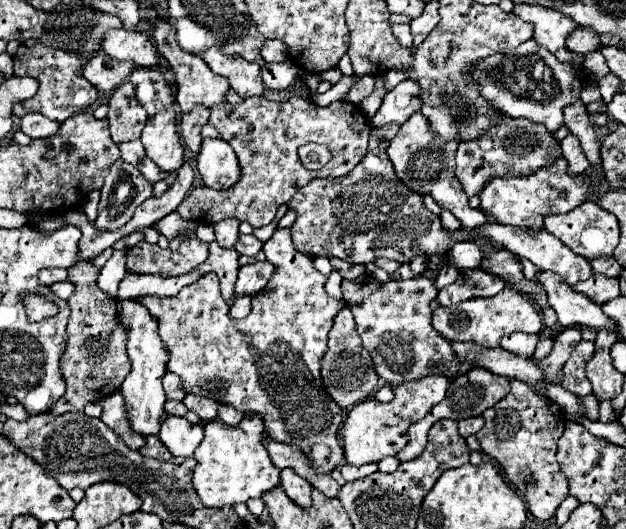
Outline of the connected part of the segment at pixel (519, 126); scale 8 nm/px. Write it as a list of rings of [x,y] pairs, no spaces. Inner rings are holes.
[[[506,116],[498,128],[492,128],[492,148],[488,140],[488,148],[482,148],[480,140],[460,144],[456,150],[456,180],[462,184],[462,190],[468,198],[476,196],[482,190],[482,184],[490,180],[490,176],[502,176],[502,174],[530,174],[538,170],[540,166],[550,164],[550,160],[562,156],[560,142],[554,138],[554,134],[546,132],[542,124],[534,124],[530,120],[518,120]]]

